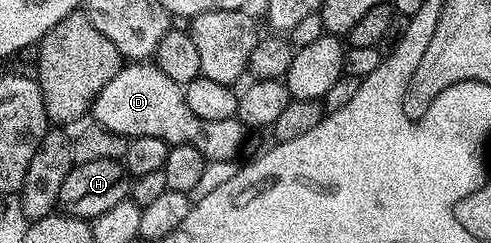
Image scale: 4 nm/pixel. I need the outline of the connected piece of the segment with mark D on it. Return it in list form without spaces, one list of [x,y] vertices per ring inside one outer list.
[[[129,62],[122,66],[115,78],[103,86],[92,106],[91,116],[97,119],[94,121],[100,127],[126,138],[150,136],[163,138],[163,142],[170,146],[195,146],[206,161],[236,161],[247,135],[245,125],[236,118],[211,122],[195,115],[187,107],[183,85],[167,78],[167,74],[163,74],[153,62]]]

